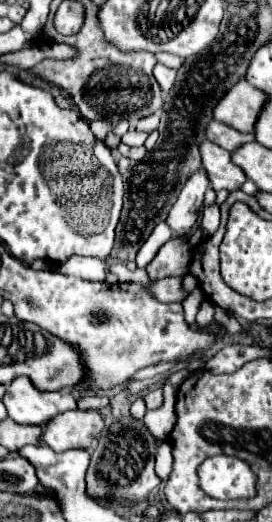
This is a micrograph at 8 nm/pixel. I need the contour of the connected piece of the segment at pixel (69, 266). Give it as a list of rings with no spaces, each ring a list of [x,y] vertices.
[[[76,257],[58,265],[60,273],[82,277],[88,281],[104,281],[106,279],[106,263],[98,257]]]

